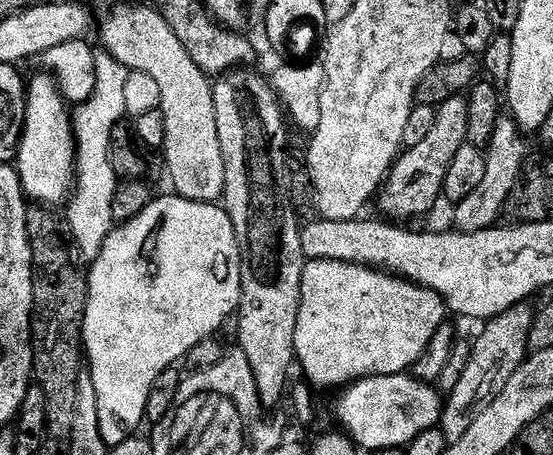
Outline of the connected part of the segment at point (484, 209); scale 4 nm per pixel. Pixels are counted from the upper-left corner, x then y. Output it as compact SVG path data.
M501 115L498 126L494 126L494 138L490 140L486 149L486 175L482 177L478 190L474 190L474 194L470 194L470 198L455 205L455 227L459 231L481 232L493 227L499 221L496 219L501 219L504 203L510 198L520 177L520 171L525 166L526 157L529 155L524 140L526 140L525 133L520 131L520 127L516 125L516 121L512 119L511 115Z

